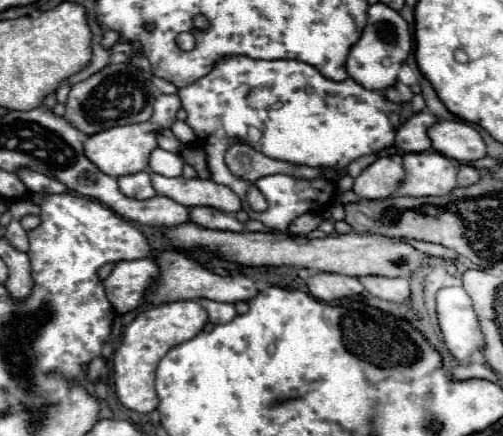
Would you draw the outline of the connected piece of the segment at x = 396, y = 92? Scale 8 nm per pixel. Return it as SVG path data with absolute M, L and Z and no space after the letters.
M397 80L393 86L389 86L389 88L385 88L385 90L383 90L383 96L385 96L385 98L389 98L391 102L405 104L405 102L411 102L413 92L411 92L411 88L409 88L409 86L405 86L405 84L401 84L401 82Z

